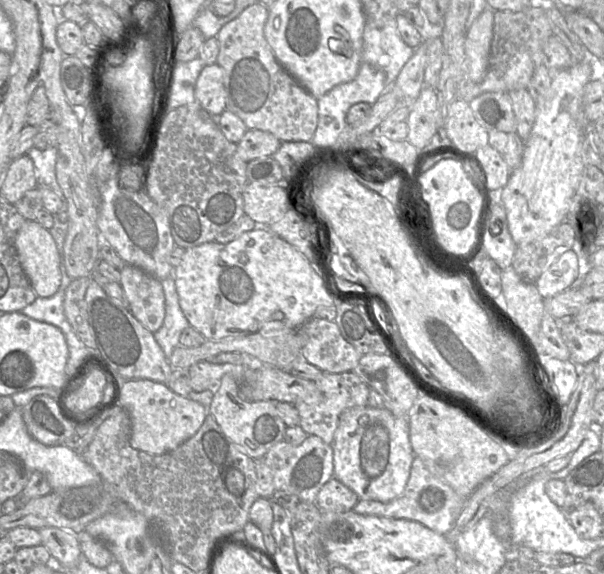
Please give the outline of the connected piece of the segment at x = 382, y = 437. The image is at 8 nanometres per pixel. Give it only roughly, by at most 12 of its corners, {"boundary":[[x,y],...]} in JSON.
{"boundary":[[344,411],[333,477],[359,500],[401,496],[414,452],[407,420]]}

